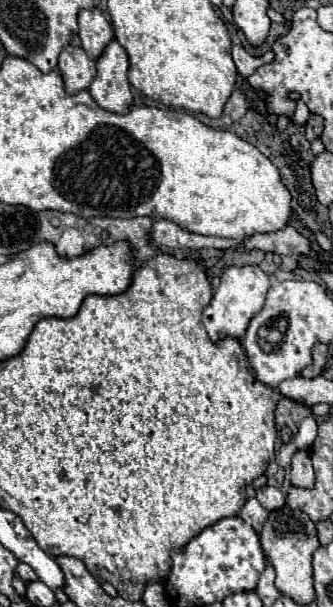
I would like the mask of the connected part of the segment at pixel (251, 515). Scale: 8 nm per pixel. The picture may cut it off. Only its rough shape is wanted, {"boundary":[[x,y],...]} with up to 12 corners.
{"boundary":[[257,499],[243,505],[239,517],[257,533],[269,513]]}

